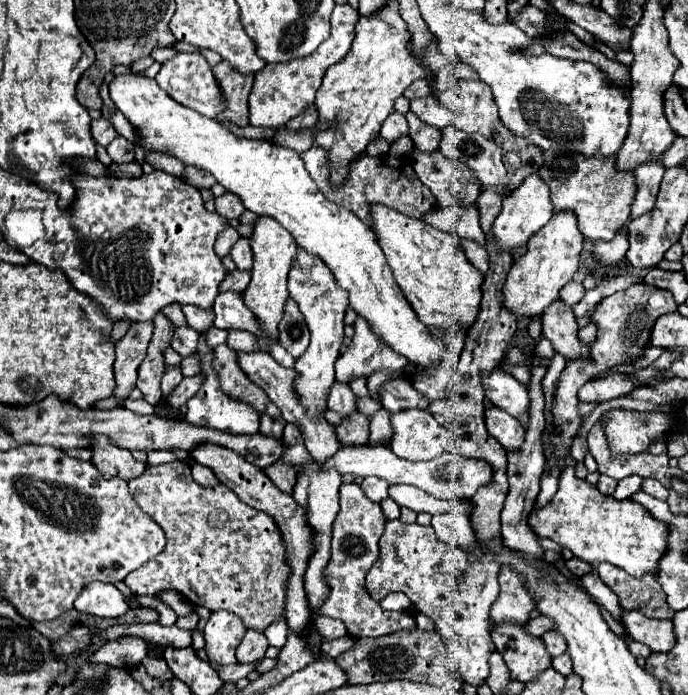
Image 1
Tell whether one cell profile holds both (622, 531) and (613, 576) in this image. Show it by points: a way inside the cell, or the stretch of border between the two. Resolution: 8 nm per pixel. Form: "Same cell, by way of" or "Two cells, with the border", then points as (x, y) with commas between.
Two cells, with the border (595, 565), (602, 562), (610, 563), (637, 579), (642, 579), (642, 576), (648, 574), (658, 576)

